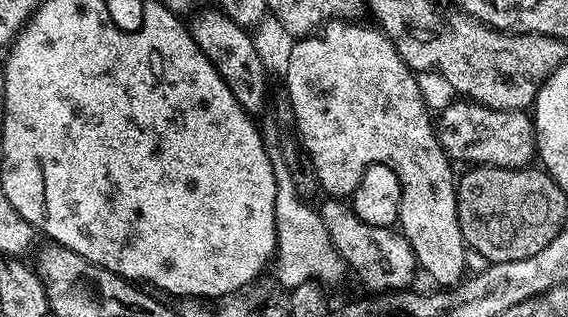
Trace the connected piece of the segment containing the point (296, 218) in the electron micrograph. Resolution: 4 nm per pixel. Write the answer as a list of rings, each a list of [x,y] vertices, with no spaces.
[[[287,177],[278,183],[278,197],[281,202],[288,202],[288,207],[281,206],[276,211],[276,253],[274,268],[276,275],[284,289],[298,287],[303,283],[323,281],[322,279],[336,279],[340,275],[342,260],[332,248],[330,237],[322,225],[319,214],[312,211],[307,202],[300,198],[294,189],[294,181]]]

